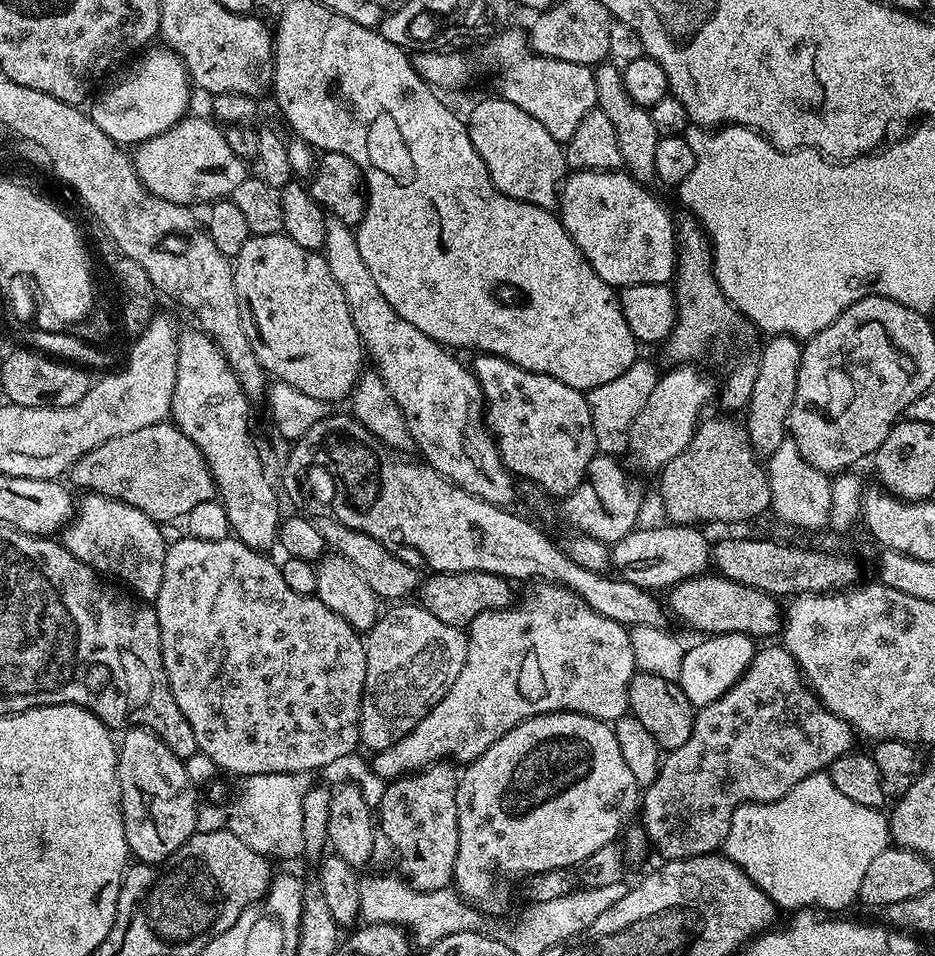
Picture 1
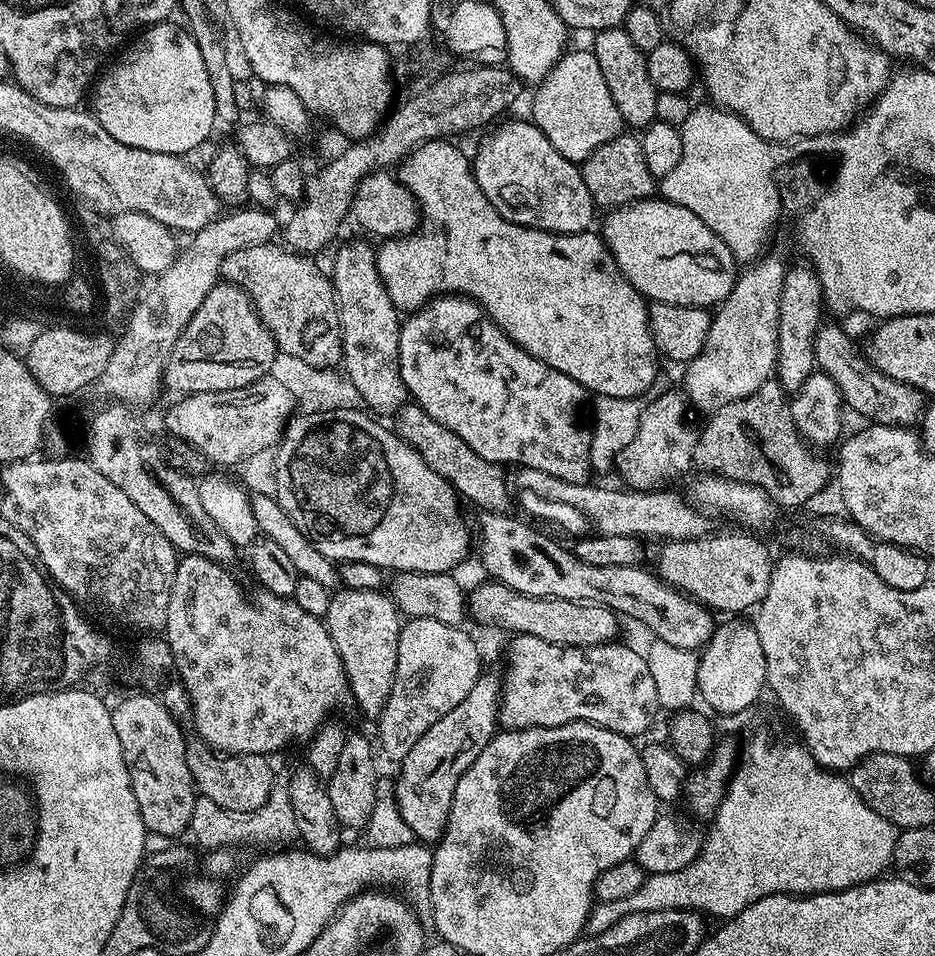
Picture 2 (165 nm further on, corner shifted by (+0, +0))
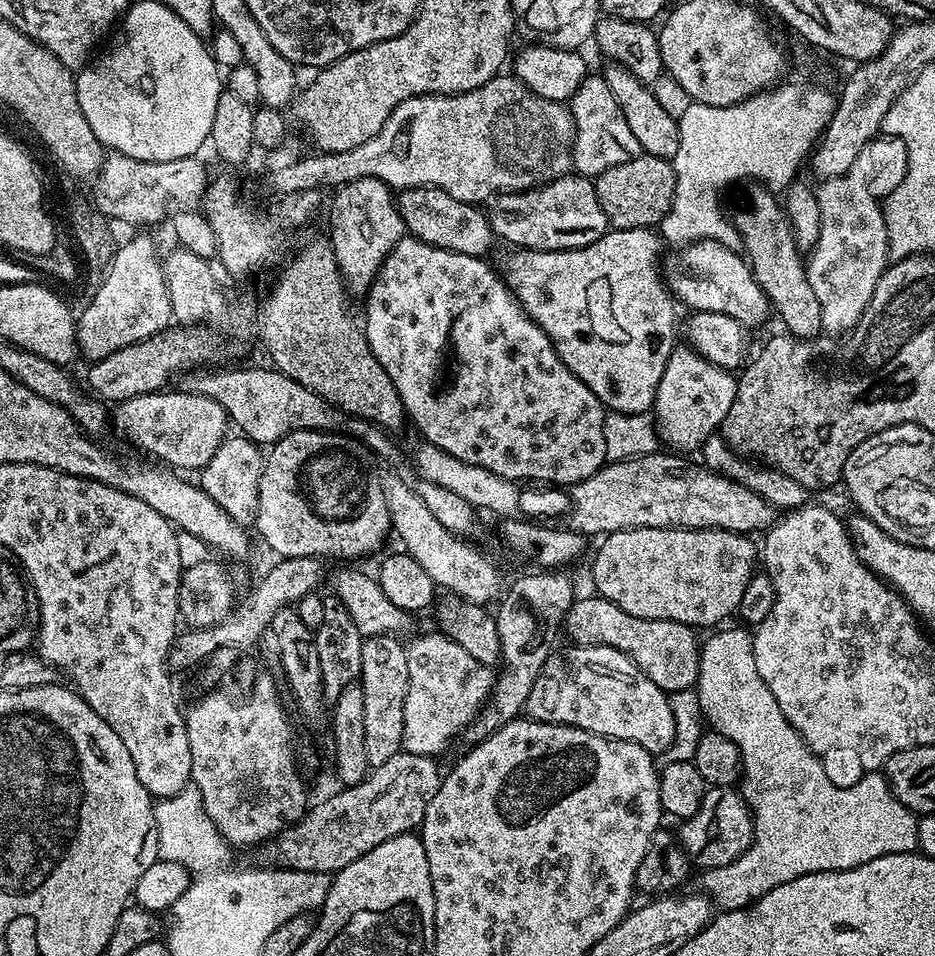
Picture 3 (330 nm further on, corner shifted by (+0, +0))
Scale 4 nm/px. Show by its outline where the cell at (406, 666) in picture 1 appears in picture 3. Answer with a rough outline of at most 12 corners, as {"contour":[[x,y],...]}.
{"contour":[[439,630],[408,650],[403,751],[439,757],[488,703],[489,665]]}

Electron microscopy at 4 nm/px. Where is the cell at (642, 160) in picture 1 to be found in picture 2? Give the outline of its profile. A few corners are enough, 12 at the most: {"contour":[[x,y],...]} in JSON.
{"contour":[[622,26],[590,51],[629,129],[656,119],[647,55]]}

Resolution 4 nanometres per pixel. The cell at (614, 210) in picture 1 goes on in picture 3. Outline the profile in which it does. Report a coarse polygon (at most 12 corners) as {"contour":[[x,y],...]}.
{"contour":[[697,242],[667,253],[662,279],[692,312],[748,330],[768,299],[740,252]]}

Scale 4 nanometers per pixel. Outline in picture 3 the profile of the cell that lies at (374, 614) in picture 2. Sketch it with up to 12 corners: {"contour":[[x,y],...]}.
{"contour":[[367,637],[358,681],[366,762],[404,747],[405,641]]}

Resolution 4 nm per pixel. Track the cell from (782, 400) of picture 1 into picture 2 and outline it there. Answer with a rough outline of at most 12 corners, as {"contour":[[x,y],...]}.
{"contour":[[811,264],[787,269],[775,377],[795,392],[815,371],[825,311]]}

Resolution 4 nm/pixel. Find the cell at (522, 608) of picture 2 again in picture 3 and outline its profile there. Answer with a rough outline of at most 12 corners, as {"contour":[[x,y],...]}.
{"contour":[[573,599],[576,646],[610,646],[663,692],[695,689],[701,641],[687,624]]}

